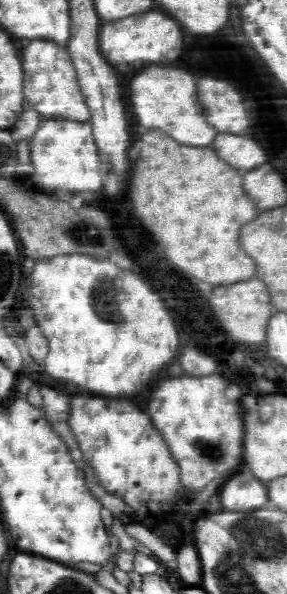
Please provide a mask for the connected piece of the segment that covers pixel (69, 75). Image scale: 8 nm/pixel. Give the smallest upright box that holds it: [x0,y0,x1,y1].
[22,40,89,122]

